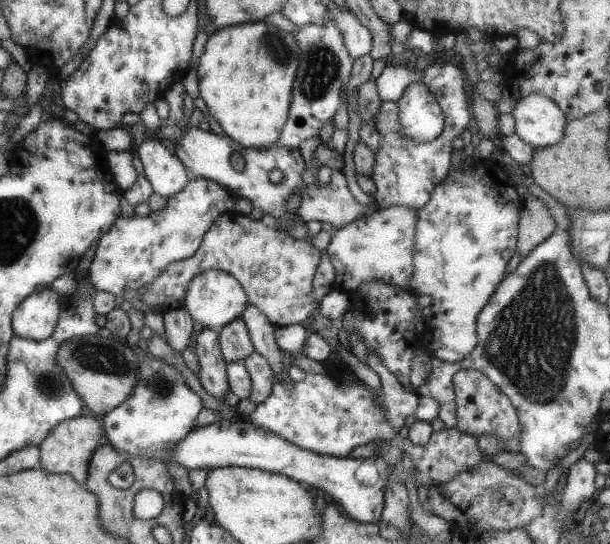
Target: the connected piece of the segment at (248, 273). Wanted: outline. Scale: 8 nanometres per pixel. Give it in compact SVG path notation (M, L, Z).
M231 210L218 216L208 231L204 232L202 241L194 255L171 263L156 276L155 281L150 283L143 293L133 294L130 297L131 300L141 302L144 310L152 310L160 317L167 311L183 307L184 293L186 293L188 282L195 275L206 270L220 270L236 279L244 290L250 305L259 309L260 313L263 313L264 317L275 327L304 325L308 333L315 332L311 328L312 311L317 306L314 305L314 299L312 299L310 283L314 279L319 259L320 250L312 247L308 242L294 239L277 226L266 226L260 220L251 219L248 215L238 214Z

